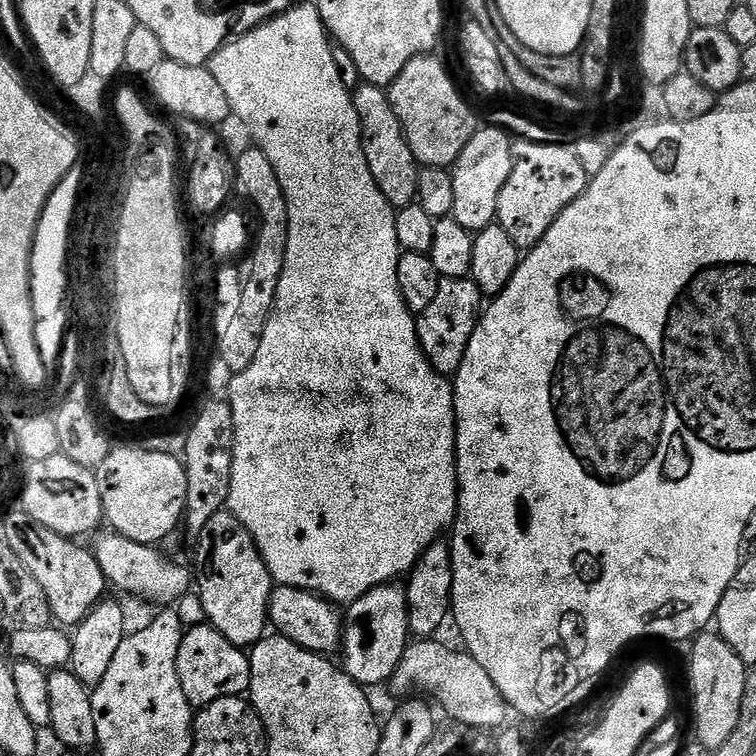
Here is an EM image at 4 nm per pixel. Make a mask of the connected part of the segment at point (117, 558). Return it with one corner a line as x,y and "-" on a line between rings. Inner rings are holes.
109,531
94,547
94,555
100,563
101,570
107,583
117,588
120,592
137,592
145,596
156,606
172,606
175,600
180,600
188,592
188,587
193,587
194,576
187,572
180,564
167,560
159,551
159,547
142,542
130,542
130,538
119,536
116,532

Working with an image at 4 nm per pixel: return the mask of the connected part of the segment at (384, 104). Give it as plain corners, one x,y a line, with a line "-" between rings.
359,83
351,89
354,110
358,110
362,150
366,154
366,162
370,166
370,174
374,174
374,182
382,194
399,210
417,203
418,190
417,165
414,154
406,142
406,134
402,130
402,122
398,122
398,114
394,114
394,106
390,106
387,91
379,84

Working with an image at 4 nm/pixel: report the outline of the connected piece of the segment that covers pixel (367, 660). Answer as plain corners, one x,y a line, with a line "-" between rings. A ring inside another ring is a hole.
400,582
374,586
374,590
347,605
342,619
342,667
348,677
368,690
372,690
375,684
387,685
410,643
407,587

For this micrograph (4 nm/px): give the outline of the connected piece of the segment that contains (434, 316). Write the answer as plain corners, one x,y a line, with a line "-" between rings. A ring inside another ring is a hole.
471,278
462,280
441,279
438,294
434,294
434,302
419,313
416,322
416,333
420,345
428,355
428,361
438,371
451,377
462,366
462,358
466,354
466,346
476,329
476,322
482,315
482,293
480,287

